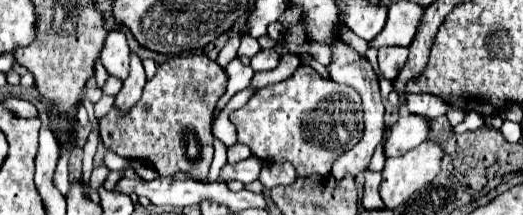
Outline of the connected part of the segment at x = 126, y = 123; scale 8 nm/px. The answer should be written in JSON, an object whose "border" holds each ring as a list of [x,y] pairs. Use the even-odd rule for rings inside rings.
{"border":[[[185,55],[185,57],[171,57],[165,63],[157,65],[157,73],[153,79],[147,81],[139,103],[133,111],[125,111],[121,115],[117,107],[113,107],[105,117],[99,119],[99,135],[107,149],[113,149],[119,157],[127,159],[141,159],[153,163],[159,175],[173,175],[175,171],[189,171],[195,179],[205,179],[211,159],[213,159],[213,135],[211,135],[211,117],[215,103],[225,93],[227,75],[225,69],[211,61],[207,55]],[[189,143],[197,143],[197,157],[189,155]]]}

